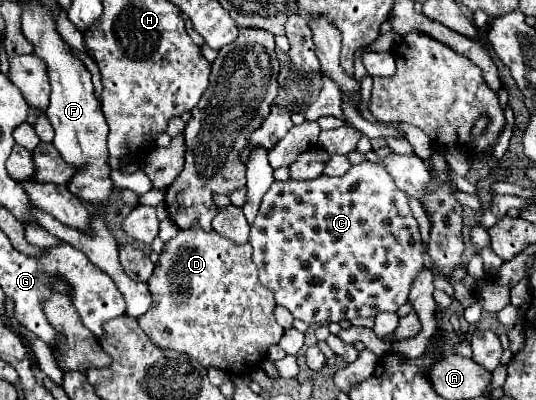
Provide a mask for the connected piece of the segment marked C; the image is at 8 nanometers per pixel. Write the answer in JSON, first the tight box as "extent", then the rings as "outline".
{"extent":[250,160,424,326],"outline":[[[364,160],[362,164],[352,166],[342,178],[330,178],[330,176],[320,176],[314,178],[312,182],[274,182],[270,190],[264,194],[258,216],[254,220],[254,226],[250,228],[250,244],[254,248],[254,262],[260,272],[260,284],[268,290],[274,292],[276,304],[288,308],[296,320],[302,320],[306,324],[316,324],[316,326],[326,326],[330,322],[342,322],[342,320],[354,320],[358,316],[376,316],[380,312],[396,312],[402,304],[408,302],[410,286],[424,268],[424,248],[418,232],[418,222],[412,216],[412,210],[408,206],[408,198],[404,192],[396,188],[392,182],[392,176],[384,170],[382,164]]]}

